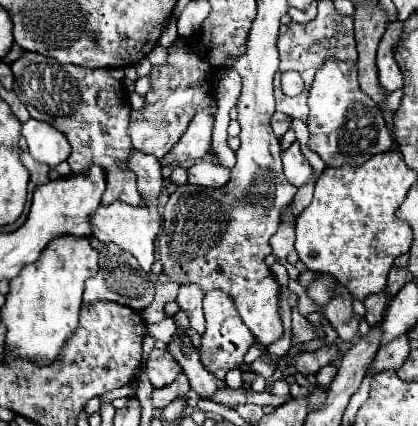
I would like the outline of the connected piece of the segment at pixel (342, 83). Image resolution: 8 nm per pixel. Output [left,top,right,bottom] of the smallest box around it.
[309,60,393,166]

